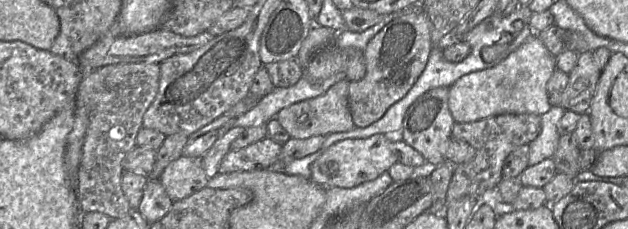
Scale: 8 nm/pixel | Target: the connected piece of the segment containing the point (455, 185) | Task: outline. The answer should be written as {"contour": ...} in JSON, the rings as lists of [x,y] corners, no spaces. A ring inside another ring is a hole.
{"contour":[[[531,113],[501,114],[469,123],[455,122],[452,127],[451,136],[469,143],[474,148],[475,154],[471,160],[454,167],[454,173],[445,196],[445,206],[465,196],[479,197],[482,200],[491,200],[494,202],[495,191],[502,179],[502,169],[505,159],[518,147],[532,142],[539,135],[540,131],[541,115]]]}

